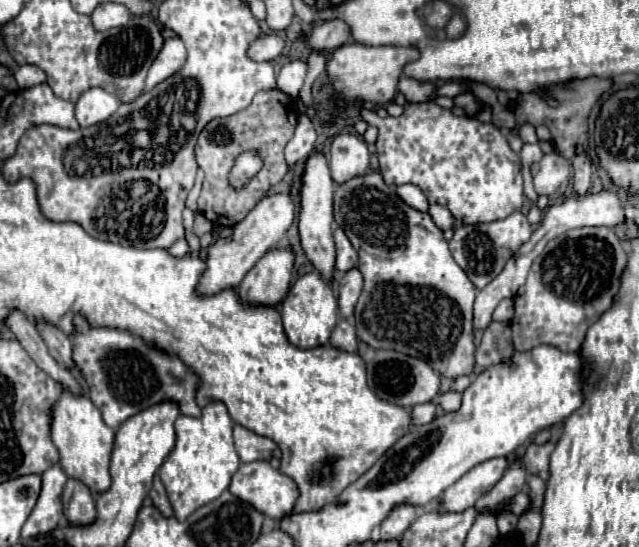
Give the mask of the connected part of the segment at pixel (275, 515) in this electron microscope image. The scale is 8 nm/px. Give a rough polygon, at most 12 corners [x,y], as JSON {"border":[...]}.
{"border":[[268,461],[242,463],[230,493],[272,519],[294,511],[298,485]]}

